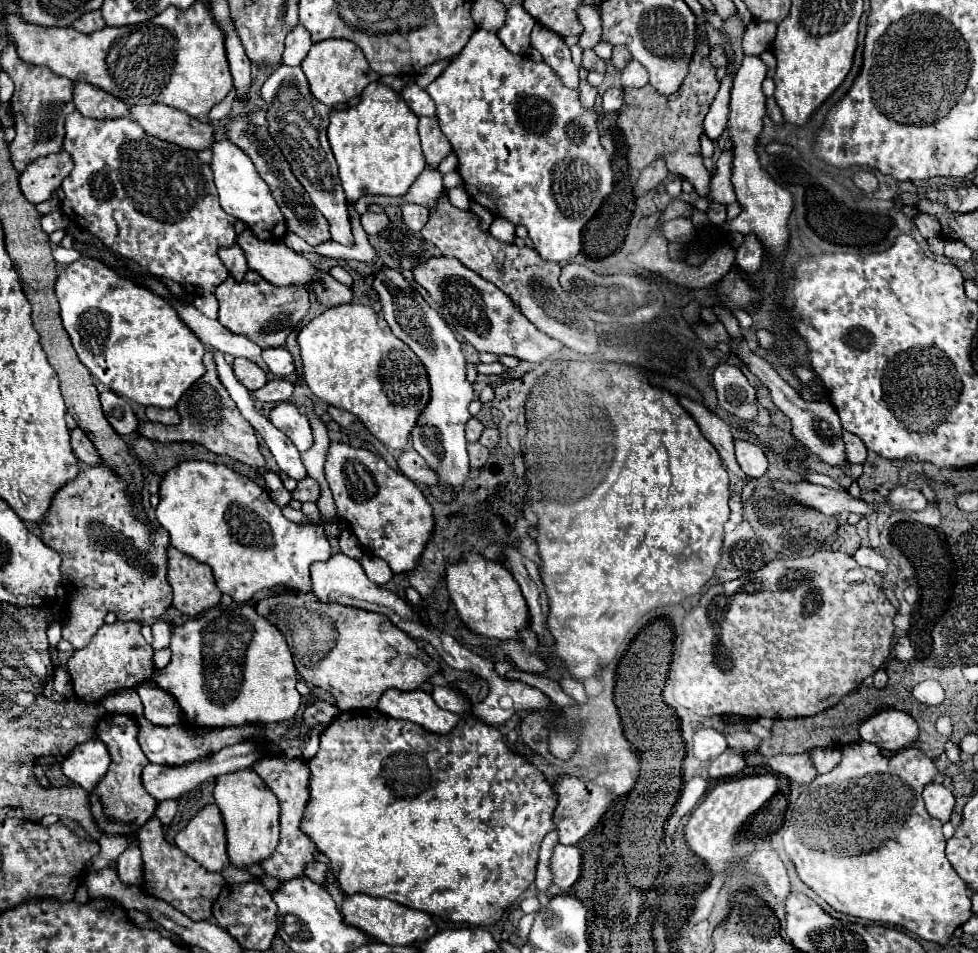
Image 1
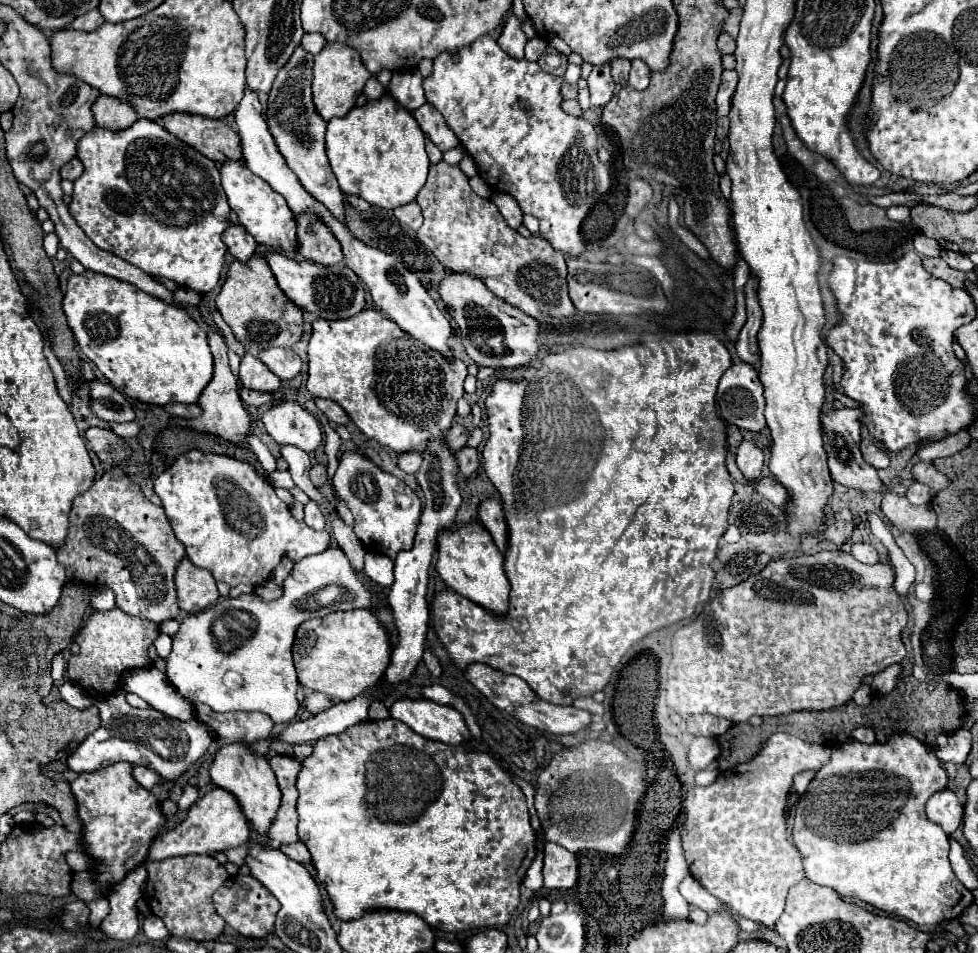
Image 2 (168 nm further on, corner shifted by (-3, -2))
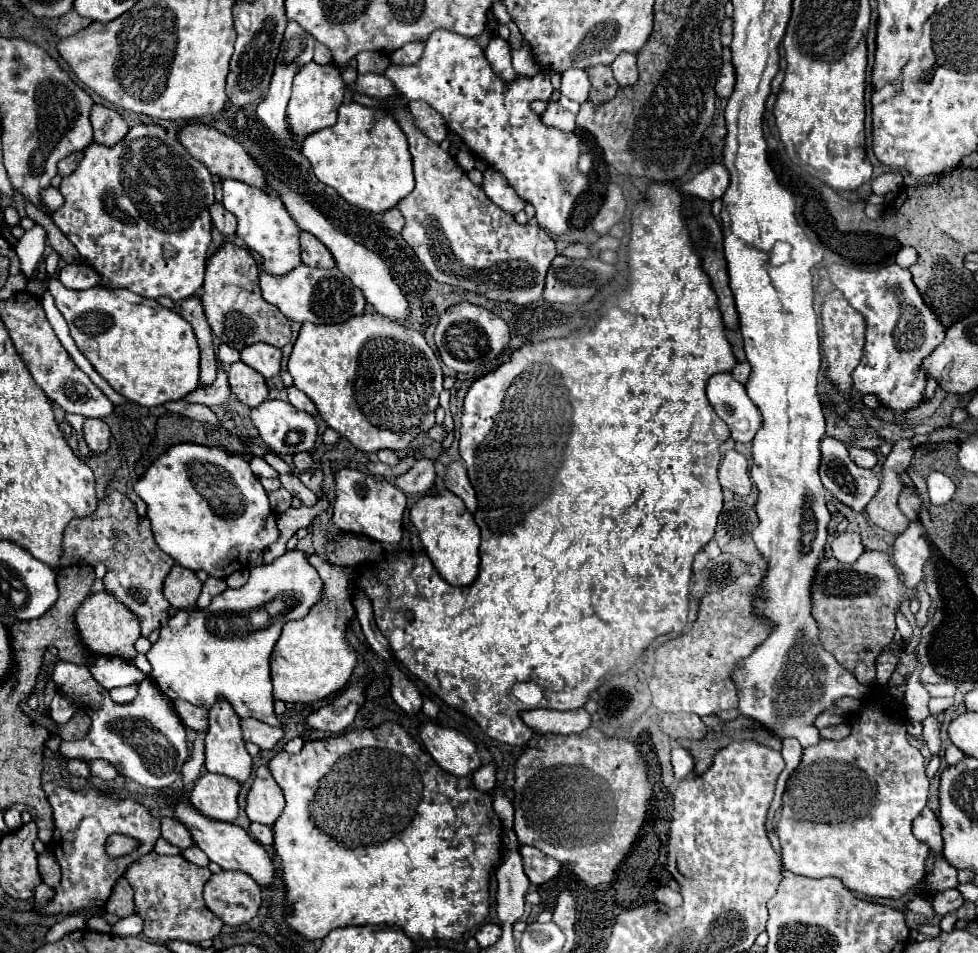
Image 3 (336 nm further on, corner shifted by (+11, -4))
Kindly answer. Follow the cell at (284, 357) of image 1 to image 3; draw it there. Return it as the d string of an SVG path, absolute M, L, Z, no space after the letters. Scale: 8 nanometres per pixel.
M264 342L246 346L240 352L240 360L244 364L248 364L250 368L254 368L256 372L260 372L264 378L272 378L276 374L280 374L280 360L282 360L282 352L274 346L268 346Z

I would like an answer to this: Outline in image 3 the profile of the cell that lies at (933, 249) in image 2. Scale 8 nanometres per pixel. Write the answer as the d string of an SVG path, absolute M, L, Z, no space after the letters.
M902 248L896 254L896 264L902 268L910 268L914 262L916 262L916 252L912 248Z

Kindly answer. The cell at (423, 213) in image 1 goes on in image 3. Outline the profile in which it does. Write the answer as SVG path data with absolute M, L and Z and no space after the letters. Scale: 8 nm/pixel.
M392 208L392 210L384 212L384 222L392 232L402 232L402 228L404 228L404 216L398 208Z

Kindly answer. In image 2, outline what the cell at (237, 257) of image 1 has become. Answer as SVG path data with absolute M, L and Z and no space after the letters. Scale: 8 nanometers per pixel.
M230 226L222 234L222 242L228 246L228 252L232 254L232 258L238 262L242 260L242 264L246 264L250 256L254 256L256 240L242 226Z

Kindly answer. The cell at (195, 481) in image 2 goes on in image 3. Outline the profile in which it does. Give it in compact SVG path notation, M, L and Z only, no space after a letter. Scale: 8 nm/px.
M176 444L170 446L134 484L134 492L148 506L148 520L156 544L172 556L180 566L190 570L206 570L214 578L226 578L234 570L248 568L248 554L252 550L266 550L278 538L276 516L270 510L268 496L260 480L252 474L248 462L232 452L216 446L202 444Z

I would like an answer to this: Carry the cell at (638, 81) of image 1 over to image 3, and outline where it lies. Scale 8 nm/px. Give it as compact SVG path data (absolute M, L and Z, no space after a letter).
M620 52L610 66L612 66L612 72L614 72L620 86L630 86L638 80L638 68L636 68L636 56L634 54Z

